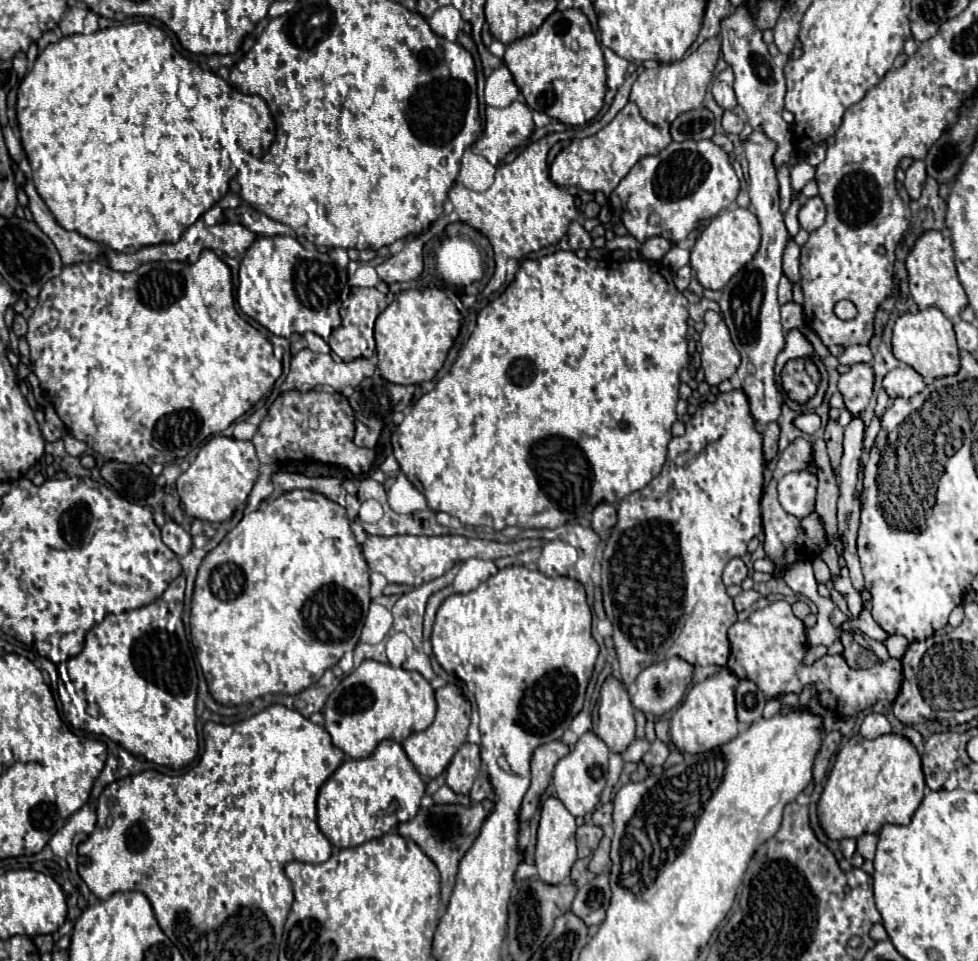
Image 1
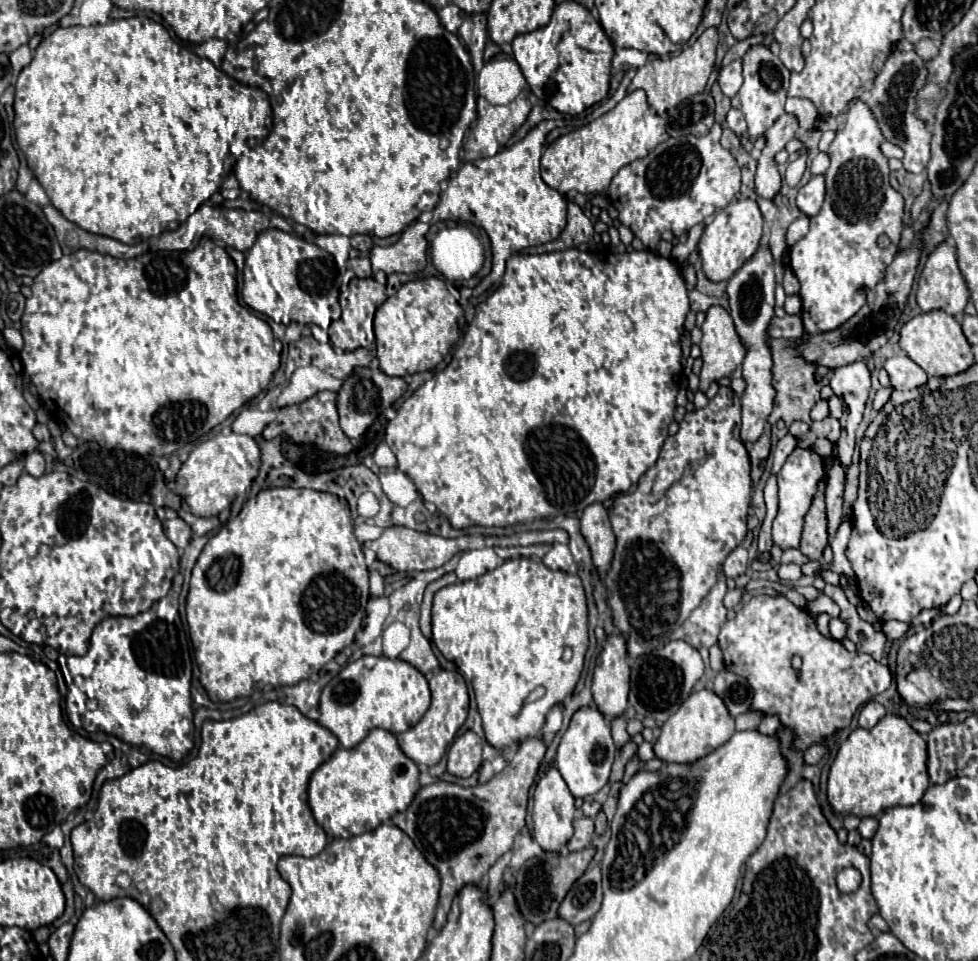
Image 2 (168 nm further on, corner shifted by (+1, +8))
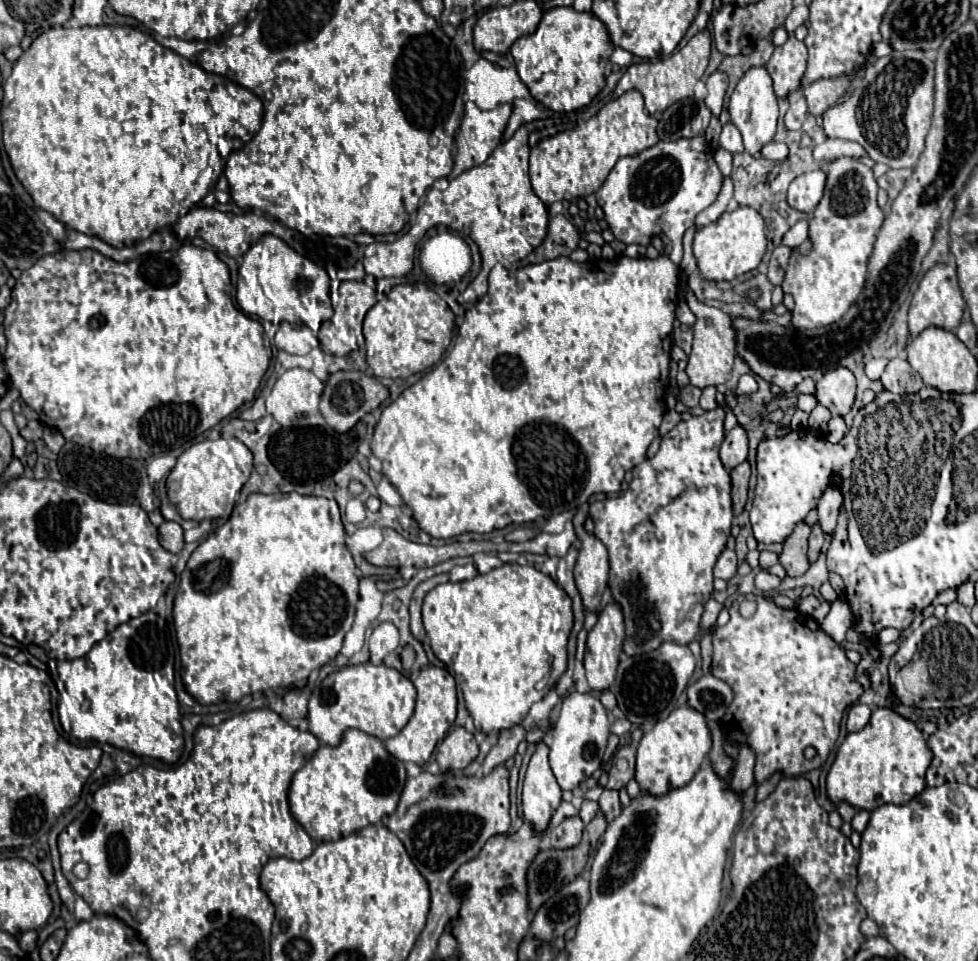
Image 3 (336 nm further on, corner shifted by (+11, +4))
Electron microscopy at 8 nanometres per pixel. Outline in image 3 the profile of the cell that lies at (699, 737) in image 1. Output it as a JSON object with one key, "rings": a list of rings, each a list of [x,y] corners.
{"rings":[[[690,705],[678,707],[644,733],[636,755],[636,781],[640,783],[642,791],[654,795],[662,795],[672,787],[682,787],[694,777],[704,759],[708,759],[710,749],[712,733],[708,729],[706,717],[702,717],[702,713],[696,709],[690,709]]]}

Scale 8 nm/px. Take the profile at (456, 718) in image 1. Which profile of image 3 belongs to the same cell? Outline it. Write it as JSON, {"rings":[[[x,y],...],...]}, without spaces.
{"rings":[[[428,667],[420,671],[418,679],[414,681],[414,687],[418,691],[416,711],[406,723],[406,727],[396,737],[390,737],[386,741],[386,751],[404,763],[412,761],[422,767],[430,759],[438,741],[442,741],[442,737],[448,733],[450,721],[456,719],[456,684],[454,677],[446,669]]]}

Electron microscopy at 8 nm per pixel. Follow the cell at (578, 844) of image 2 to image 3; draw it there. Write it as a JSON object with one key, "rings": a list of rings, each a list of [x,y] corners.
{"rings":[[[568,817],[558,827],[550,831],[550,841],[554,849],[570,849],[578,845],[584,831],[584,823],[580,817]]]}

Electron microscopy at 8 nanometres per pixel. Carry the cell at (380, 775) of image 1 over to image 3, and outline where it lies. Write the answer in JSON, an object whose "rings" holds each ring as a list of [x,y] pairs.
{"rings":[[[348,729],[338,747],[320,745],[320,749],[310,757],[310,761],[292,777],[292,785],[288,791],[290,813],[316,843],[338,841],[340,837],[356,833],[366,825],[380,823],[384,815],[392,815],[396,811],[404,783],[406,783],[404,763],[388,755],[384,743],[378,737],[358,729]]]}

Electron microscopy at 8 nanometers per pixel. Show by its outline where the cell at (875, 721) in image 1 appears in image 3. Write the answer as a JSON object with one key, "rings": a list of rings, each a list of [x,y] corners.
{"rings":[[[860,703],[852,705],[848,711],[848,723],[846,723],[848,731],[860,731],[868,723],[870,715],[872,715],[872,709],[868,705],[860,705]]]}

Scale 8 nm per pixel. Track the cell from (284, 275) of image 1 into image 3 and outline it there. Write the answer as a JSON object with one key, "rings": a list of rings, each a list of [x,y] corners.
{"rings":[[[264,235],[242,257],[236,283],[236,299],[244,313],[278,325],[280,321],[308,325],[318,333],[320,325],[332,317],[330,277],[308,257],[290,249],[280,237]]]}

